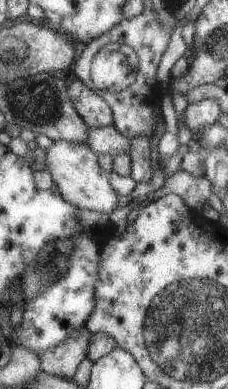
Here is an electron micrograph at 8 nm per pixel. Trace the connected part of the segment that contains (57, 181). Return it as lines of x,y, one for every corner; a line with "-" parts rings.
53,141
46,150
46,170
52,176
52,182
65,200
79,209
111,214
123,204
123,199
112,186
111,175
105,174
98,161
96,151
87,143
71,141

